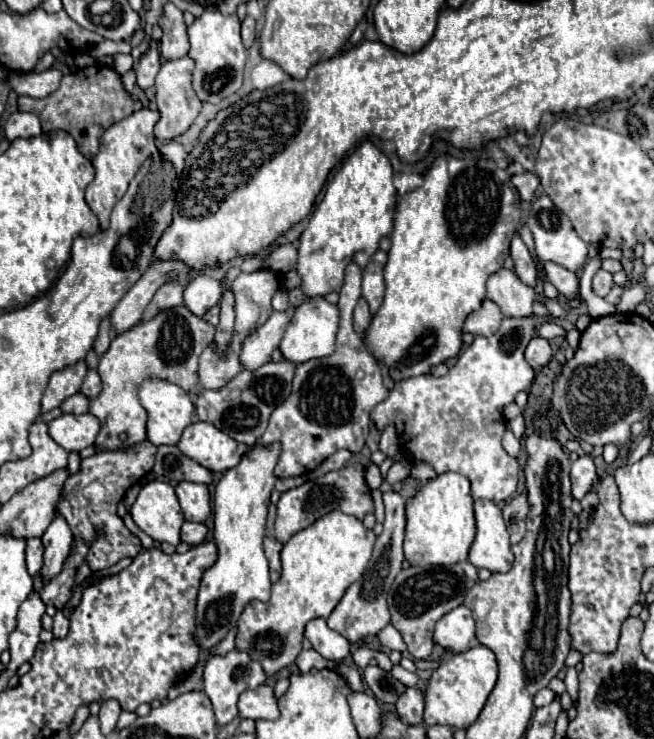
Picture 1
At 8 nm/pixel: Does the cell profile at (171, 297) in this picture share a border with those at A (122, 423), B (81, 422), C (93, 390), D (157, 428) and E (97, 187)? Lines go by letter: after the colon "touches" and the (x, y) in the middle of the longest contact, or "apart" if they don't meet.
A: touches (162, 309)
B: apart
C: apart
D: apart
E: apart

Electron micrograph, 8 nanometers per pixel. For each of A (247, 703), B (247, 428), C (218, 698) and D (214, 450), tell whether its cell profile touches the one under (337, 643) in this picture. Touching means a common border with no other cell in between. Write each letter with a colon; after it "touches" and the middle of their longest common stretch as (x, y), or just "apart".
A: apart
B: apart
C: apart
D: apart

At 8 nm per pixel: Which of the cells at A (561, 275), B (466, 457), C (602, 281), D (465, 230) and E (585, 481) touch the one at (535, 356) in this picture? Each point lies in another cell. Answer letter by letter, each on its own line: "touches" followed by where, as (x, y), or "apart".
A: apart
B: touches (525, 358)
C: apart
D: apart
E: apart

